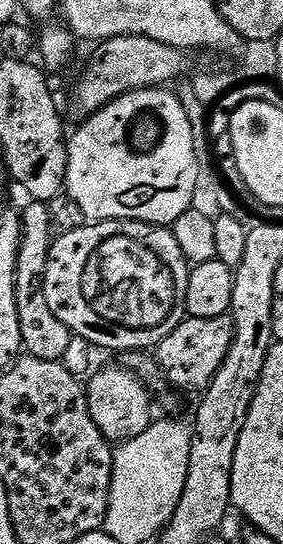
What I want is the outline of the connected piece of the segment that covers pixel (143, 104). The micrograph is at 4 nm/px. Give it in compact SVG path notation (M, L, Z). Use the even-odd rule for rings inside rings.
M167 88L131 90L82 123L67 144L66 197L81 208L84 219L96 222L148 222L170 227L186 210L192 209L195 190L200 189L200 151L193 144L193 128L178 93Z

